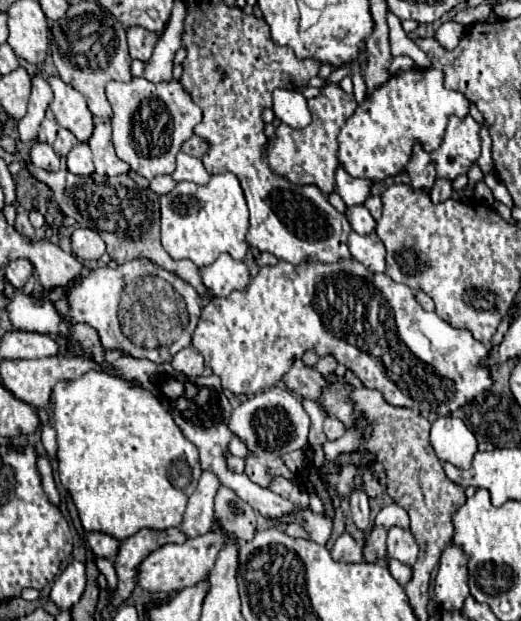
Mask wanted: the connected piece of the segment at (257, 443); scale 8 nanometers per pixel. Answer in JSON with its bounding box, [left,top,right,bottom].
[228,387,310,489]

